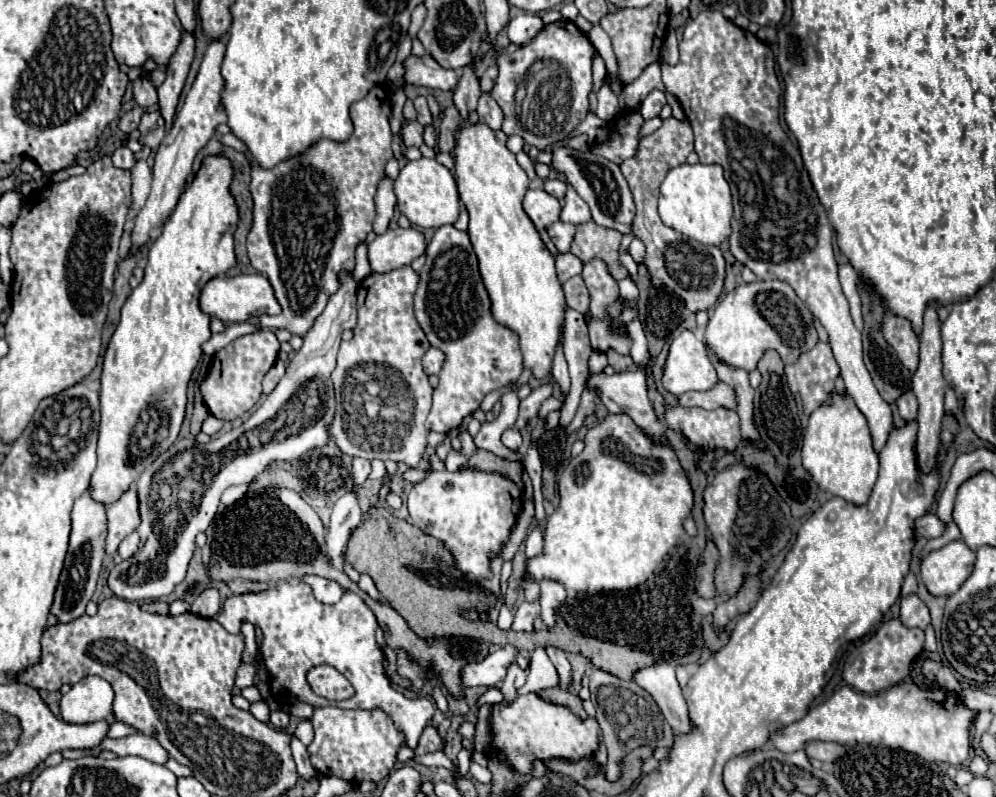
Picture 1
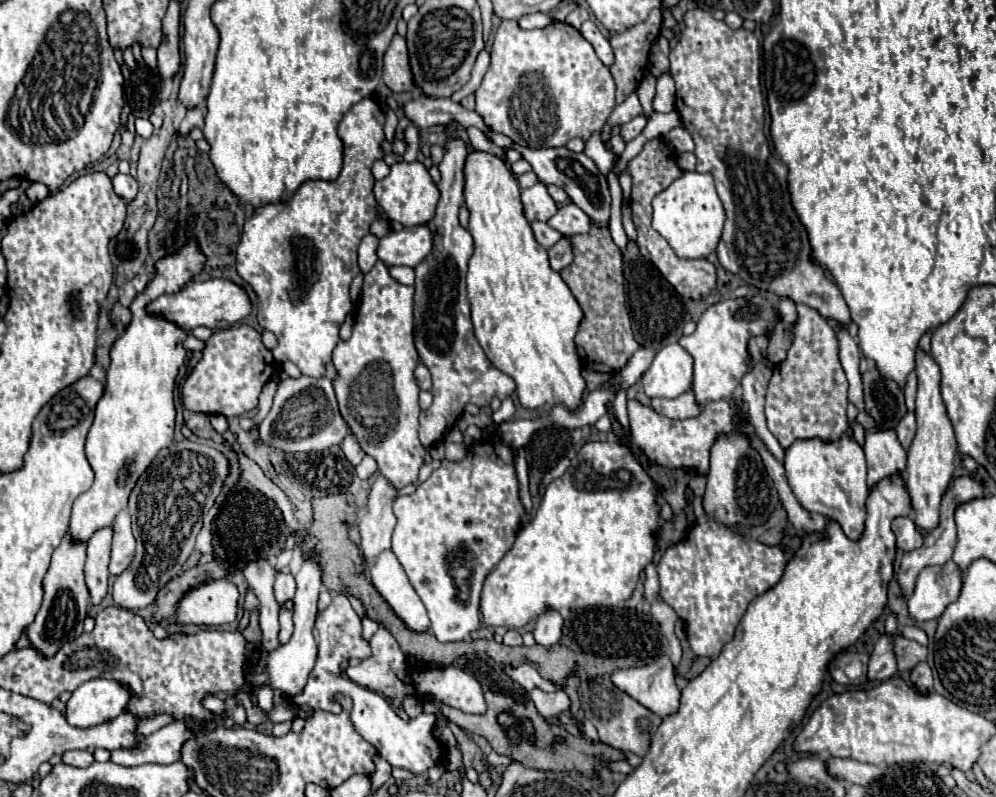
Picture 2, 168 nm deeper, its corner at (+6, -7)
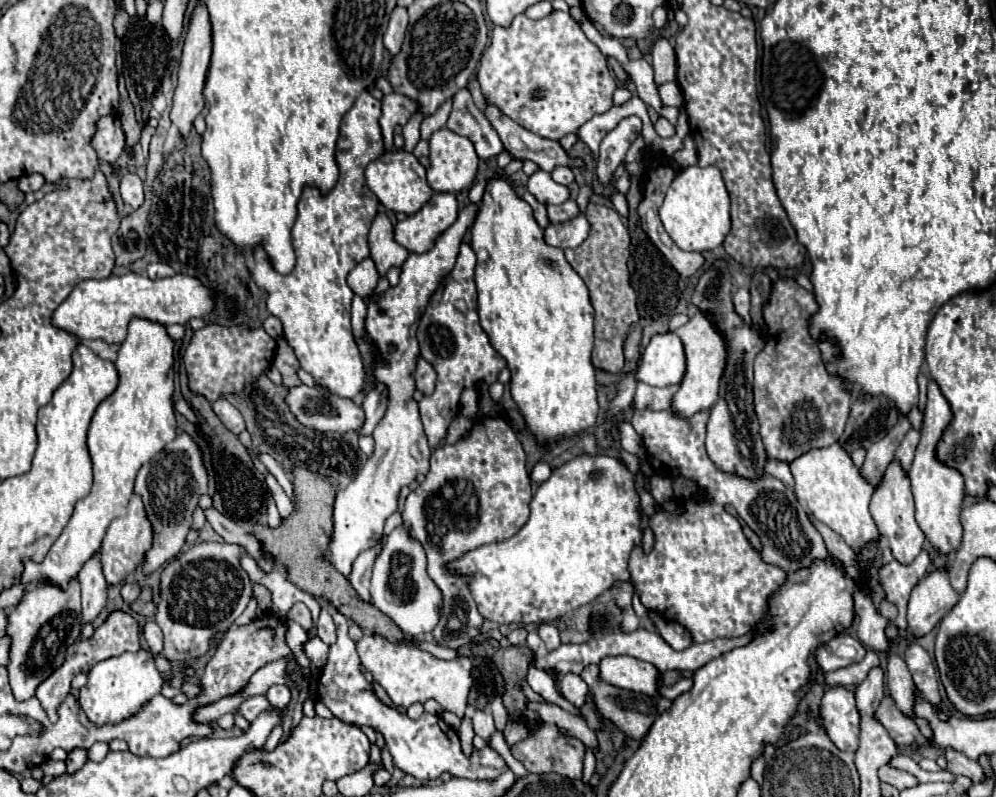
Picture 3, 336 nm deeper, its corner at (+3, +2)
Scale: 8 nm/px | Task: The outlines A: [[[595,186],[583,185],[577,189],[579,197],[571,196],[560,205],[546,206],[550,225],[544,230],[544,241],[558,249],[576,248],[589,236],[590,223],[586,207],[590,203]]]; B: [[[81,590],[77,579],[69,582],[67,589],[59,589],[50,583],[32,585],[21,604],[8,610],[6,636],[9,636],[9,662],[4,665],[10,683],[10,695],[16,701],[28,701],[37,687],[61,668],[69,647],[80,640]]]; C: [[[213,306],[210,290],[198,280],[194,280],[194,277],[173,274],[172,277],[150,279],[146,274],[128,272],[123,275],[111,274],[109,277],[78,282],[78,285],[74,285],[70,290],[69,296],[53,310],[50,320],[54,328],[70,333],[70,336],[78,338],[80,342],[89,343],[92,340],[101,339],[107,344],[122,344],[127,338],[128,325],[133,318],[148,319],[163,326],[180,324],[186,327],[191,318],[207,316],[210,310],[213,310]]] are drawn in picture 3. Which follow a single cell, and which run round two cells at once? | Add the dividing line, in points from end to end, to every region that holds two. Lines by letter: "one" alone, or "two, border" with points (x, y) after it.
A: two, border (574, 197), (578, 213), (572, 218), (550, 224)
B: one
C: one

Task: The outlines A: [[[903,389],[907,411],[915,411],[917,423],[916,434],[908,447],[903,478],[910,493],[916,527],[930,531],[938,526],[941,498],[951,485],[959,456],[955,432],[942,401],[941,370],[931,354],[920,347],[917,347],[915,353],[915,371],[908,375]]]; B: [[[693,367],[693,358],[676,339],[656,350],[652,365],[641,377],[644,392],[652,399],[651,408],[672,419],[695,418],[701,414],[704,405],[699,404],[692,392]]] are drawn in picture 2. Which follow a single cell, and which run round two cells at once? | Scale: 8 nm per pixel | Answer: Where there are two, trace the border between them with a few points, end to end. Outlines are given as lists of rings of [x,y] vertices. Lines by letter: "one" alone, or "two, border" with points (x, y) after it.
A: two, border (915, 371), (916, 391), (915, 410)
B: two, border (691, 391), (685, 391), (675, 397), (654, 397), (652, 399)

